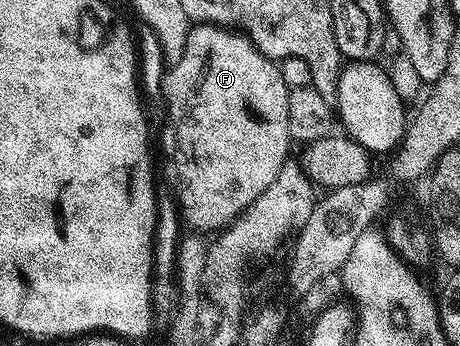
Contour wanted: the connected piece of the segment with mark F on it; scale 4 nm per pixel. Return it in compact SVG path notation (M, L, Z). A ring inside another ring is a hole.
M209 21L198 23L198 27L190 26L183 57L164 72L163 95L169 98L169 119L177 138L177 175L185 182L179 211L184 222L186 219L194 223L194 228L209 233L228 227L279 177L279 169L290 158L287 101L291 88L283 81L280 66L268 59L247 34Z

